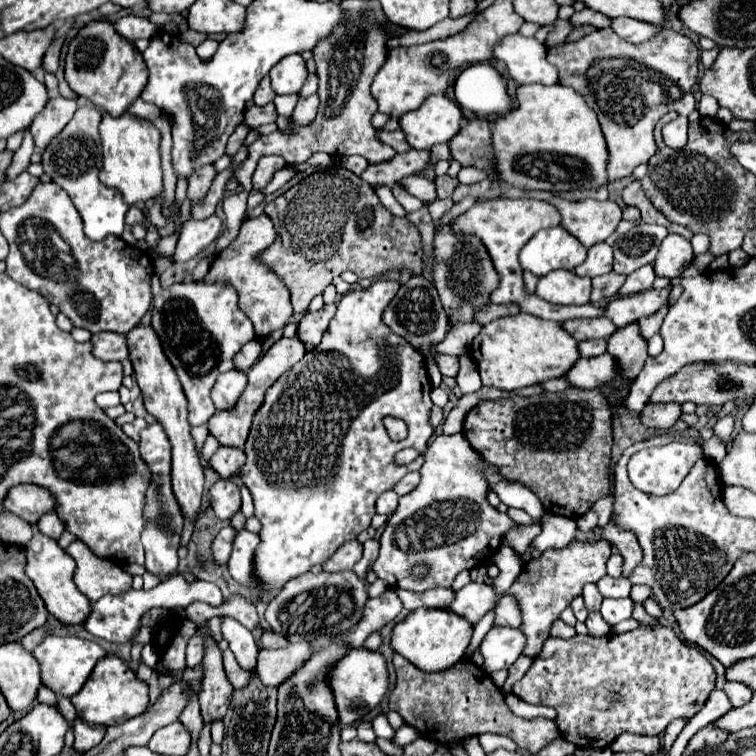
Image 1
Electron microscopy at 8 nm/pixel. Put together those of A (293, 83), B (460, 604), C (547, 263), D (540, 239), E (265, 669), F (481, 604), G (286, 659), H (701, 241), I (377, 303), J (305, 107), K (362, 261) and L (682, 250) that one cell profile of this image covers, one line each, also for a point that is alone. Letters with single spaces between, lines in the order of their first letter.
A
B F
C D
E G
H
I
J
K
L

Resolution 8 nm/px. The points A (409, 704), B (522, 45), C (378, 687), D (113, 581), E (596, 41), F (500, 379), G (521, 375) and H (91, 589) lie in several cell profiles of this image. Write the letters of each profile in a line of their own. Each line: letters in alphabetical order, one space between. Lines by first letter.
A
B
C
D H
E
F G

